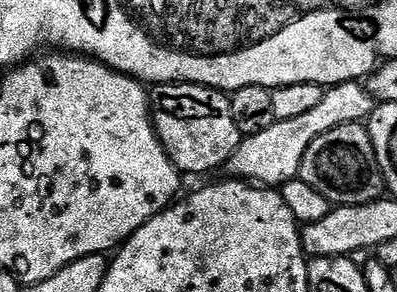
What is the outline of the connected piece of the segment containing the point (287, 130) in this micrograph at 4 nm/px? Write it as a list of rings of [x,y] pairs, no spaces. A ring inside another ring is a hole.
[[[364,83],[334,84],[309,113],[302,114],[299,118],[277,120],[267,126],[267,130],[259,130],[259,134],[244,137],[241,145],[224,164],[224,171],[229,171],[226,173],[230,177],[257,186],[280,186],[289,180],[296,180],[301,175],[303,154],[307,154],[307,146],[311,146],[319,134],[327,134],[327,130],[335,126],[368,121],[374,107],[373,95],[365,89]]]

